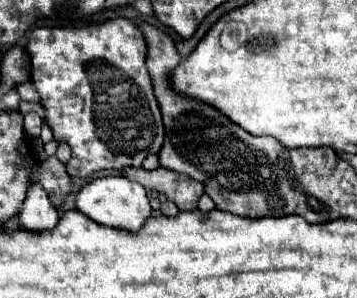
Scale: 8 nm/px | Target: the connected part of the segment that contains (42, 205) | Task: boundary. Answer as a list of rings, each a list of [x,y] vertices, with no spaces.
[[[30,183],[20,211],[20,227],[32,231],[46,231],[58,223],[58,211],[40,183]]]

